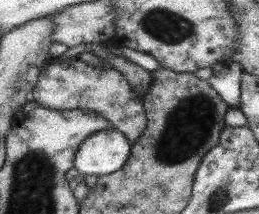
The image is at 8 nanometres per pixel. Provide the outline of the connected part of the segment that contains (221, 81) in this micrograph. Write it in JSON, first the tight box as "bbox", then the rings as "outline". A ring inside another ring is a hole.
{"bbox":[209,62,243,108],"outline":[[[228,62],[221,71],[209,78],[212,87],[232,108],[239,108],[243,66],[237,62]]]}

